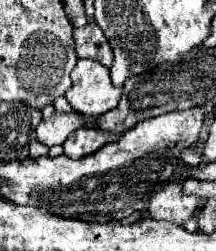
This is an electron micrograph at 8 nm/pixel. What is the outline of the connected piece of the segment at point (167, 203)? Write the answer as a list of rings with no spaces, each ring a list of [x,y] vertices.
[[[168,183],[150,201],[150,217],[182,225],[198,209],[198,197],[184,195],[180,183]]]

